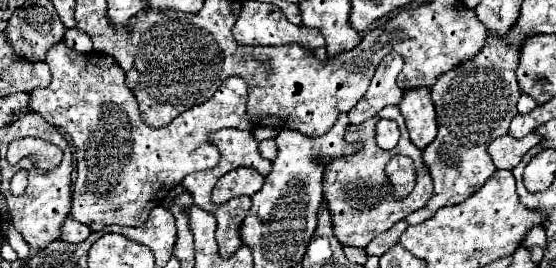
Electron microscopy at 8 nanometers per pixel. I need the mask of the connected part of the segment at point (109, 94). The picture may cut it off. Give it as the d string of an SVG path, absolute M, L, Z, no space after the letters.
M57 43L49 49L47 59L49 69L53 73L53 81L45 89L35 89L31 93L31 109L39 113L45 121L55 127L63 127L77 147L77 179L73 185L73 207L71 215L87 225L91 231L101 231L107 225L127 225L127 227L141 227L153 207L161 205L167 193L177 187L189 173L205 171L217 165L217 149L207 143L207 137L223 127L235 127L253 131L253 123L247 119L247 81L243 77L227 77L223 85L217 89L215 97L209 101L195 105L173 119L167 127L151 129L145 125L139 113L139 105L131 89L125 87L125 73L119 63L111 55L89 53L81 55L63 43Z

